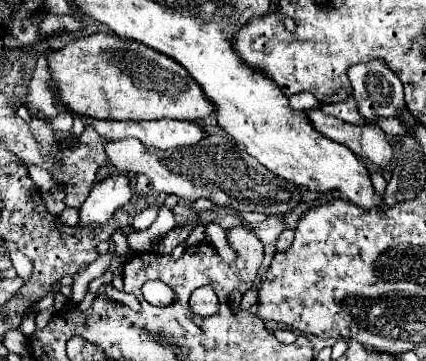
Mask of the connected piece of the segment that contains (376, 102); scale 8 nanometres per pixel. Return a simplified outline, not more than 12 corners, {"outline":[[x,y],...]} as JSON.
{"outline":[[381,59],[351,65],[351,95],[365,119],[395,117],[401,79]]}

